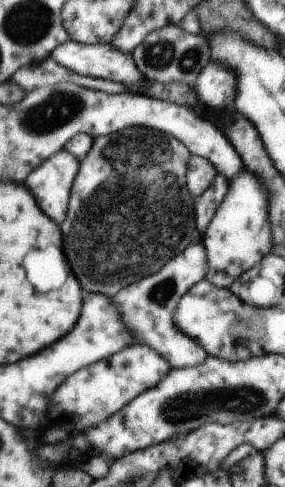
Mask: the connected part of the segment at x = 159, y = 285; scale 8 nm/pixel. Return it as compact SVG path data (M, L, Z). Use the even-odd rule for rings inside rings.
M191 244L183 250L177 258L169 260L155 276L147 276L127 288L123 288L115 298L115 310L123 320L123 330L133 336L133 340L141 345L149 346L163 354L173 368L185 368L203 364L206 351L193 338L183 334L179 326L175 326L175 308L181 298L194 288L201 280L205 279L208 272L208 261L204 244Z

